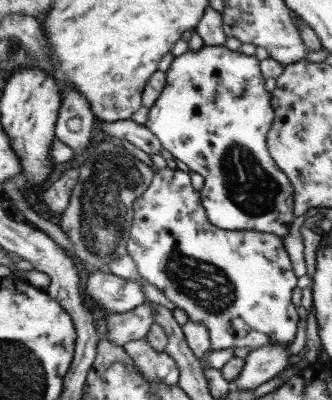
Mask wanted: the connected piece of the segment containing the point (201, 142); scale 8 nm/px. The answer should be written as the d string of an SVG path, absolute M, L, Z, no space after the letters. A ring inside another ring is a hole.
M203 45L200 50L189 50L187 53L179 57L173 58L171 66L166 73L166 84L163 88L163 94L157 101L157 104L150 108L150 117L147 126L161 141L163 147L170 151L175 158L187 164L187 167L195 173L201 174L205 178L205 183L200 191L202 193L202 201L206 205L206 214L210 221L218 226L219 229L227 231L240 231L243 229L255 229L261 233L275 233L276 236L283 237L289 230L291 224L295 222L294 208L294 185L287 178L287 175L275 164L275 160L271 157L267 149L267 133L273 125L275 119L273 106L271 106L271 92L265 89L265 79L261 73L261 62L255 56L243 54L240 51L232 51L227 49L225 45L219 47L211 47Z

